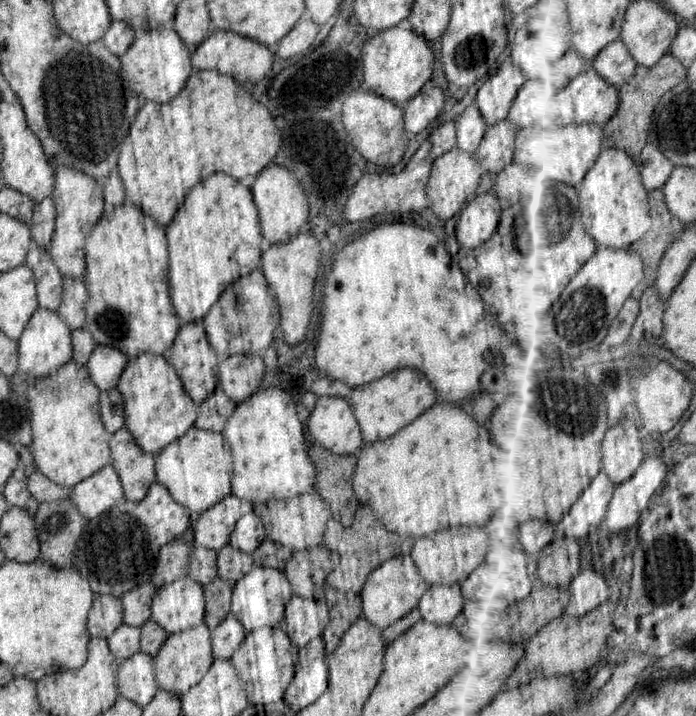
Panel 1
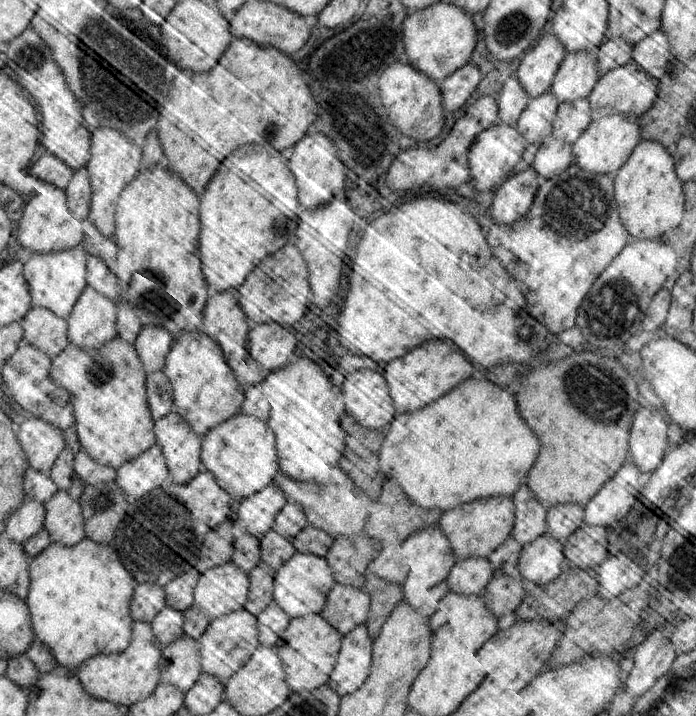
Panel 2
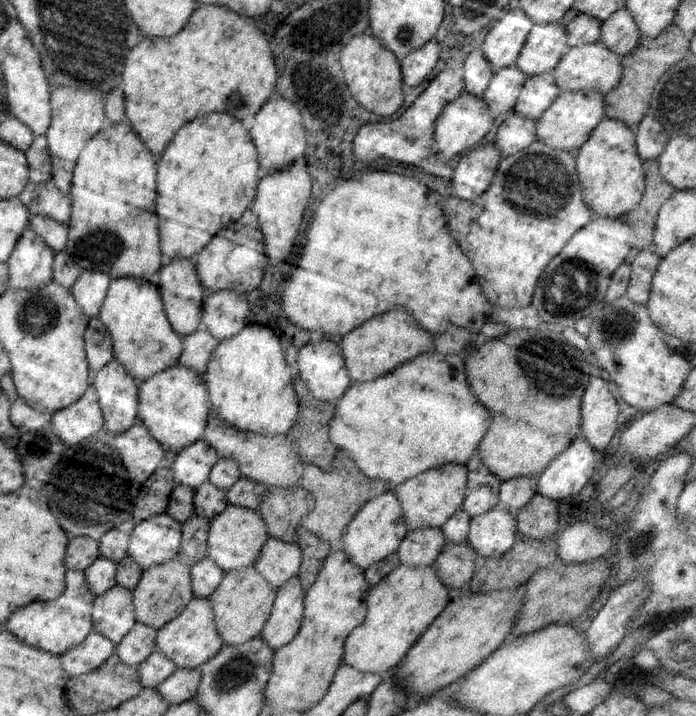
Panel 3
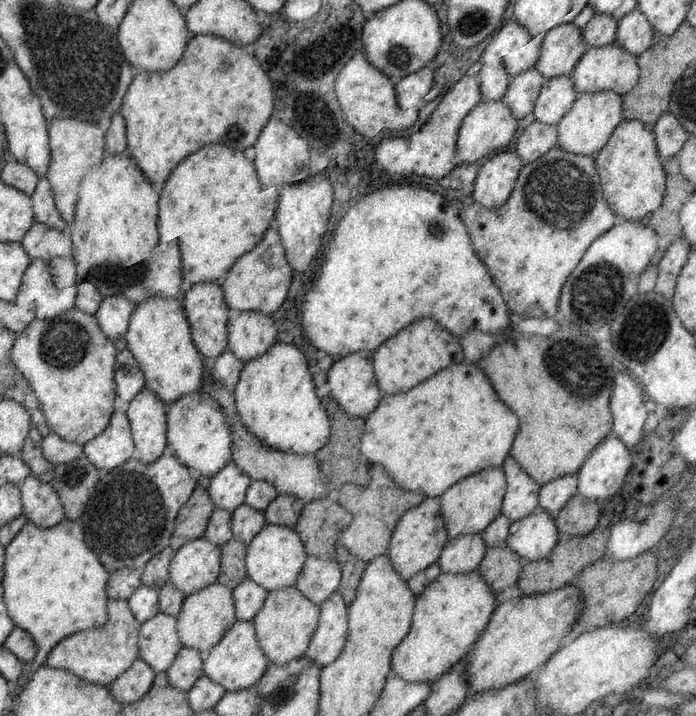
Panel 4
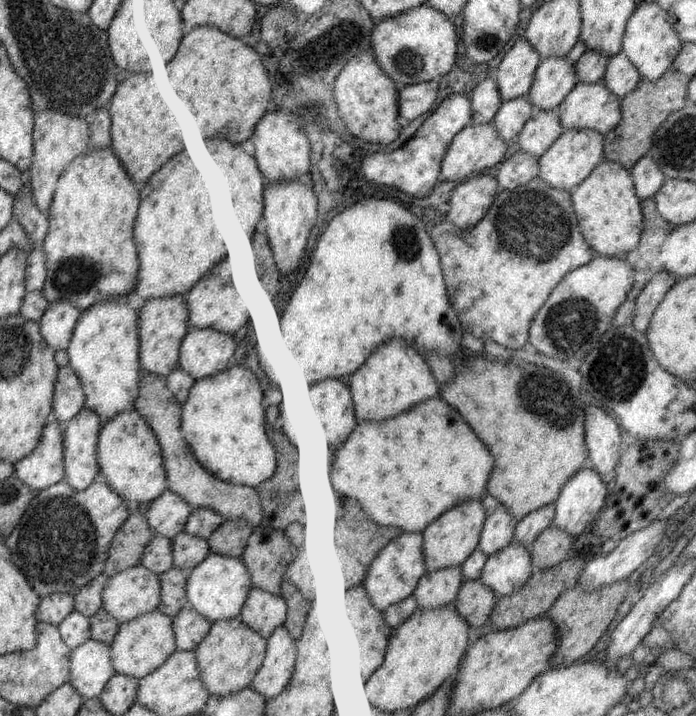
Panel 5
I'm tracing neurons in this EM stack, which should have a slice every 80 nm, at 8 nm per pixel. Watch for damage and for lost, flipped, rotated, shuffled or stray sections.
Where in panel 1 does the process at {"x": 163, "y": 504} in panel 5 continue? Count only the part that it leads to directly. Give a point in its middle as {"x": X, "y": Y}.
{"x": 214, "y": 527}

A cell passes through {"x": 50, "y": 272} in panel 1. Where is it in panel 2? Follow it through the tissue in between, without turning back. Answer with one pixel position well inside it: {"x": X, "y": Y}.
{"x": 97, "y": 277}

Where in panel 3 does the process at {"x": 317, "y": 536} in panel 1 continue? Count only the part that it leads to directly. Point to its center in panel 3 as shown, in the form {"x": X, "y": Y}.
{"x": 270, "y": 460}

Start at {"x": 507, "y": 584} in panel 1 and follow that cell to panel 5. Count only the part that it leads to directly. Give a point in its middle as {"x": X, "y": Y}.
{"x": 505, "y": 572}

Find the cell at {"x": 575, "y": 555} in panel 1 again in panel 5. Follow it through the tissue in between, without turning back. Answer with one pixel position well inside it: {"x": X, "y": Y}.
{"x": 552, "y": 547}

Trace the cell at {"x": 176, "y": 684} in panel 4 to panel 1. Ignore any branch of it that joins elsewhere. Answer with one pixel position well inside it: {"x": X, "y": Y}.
{"x": 165, "y": 708}

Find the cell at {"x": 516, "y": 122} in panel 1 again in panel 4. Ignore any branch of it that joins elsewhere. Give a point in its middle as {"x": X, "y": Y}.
{"x": 563, "y": 46}

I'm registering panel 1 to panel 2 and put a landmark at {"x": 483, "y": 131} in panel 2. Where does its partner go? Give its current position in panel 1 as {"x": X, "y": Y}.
{"x": 445, "y": 153}

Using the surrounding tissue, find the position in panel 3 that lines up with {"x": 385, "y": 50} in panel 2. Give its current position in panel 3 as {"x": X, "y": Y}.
{"x": 350, "y": 24}

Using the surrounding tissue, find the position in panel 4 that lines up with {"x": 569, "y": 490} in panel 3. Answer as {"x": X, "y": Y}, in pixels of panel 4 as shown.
{"x": 606, "y": 496}

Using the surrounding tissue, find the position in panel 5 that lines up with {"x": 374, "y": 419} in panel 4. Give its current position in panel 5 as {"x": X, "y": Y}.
{"x": 348, "y": 454}

